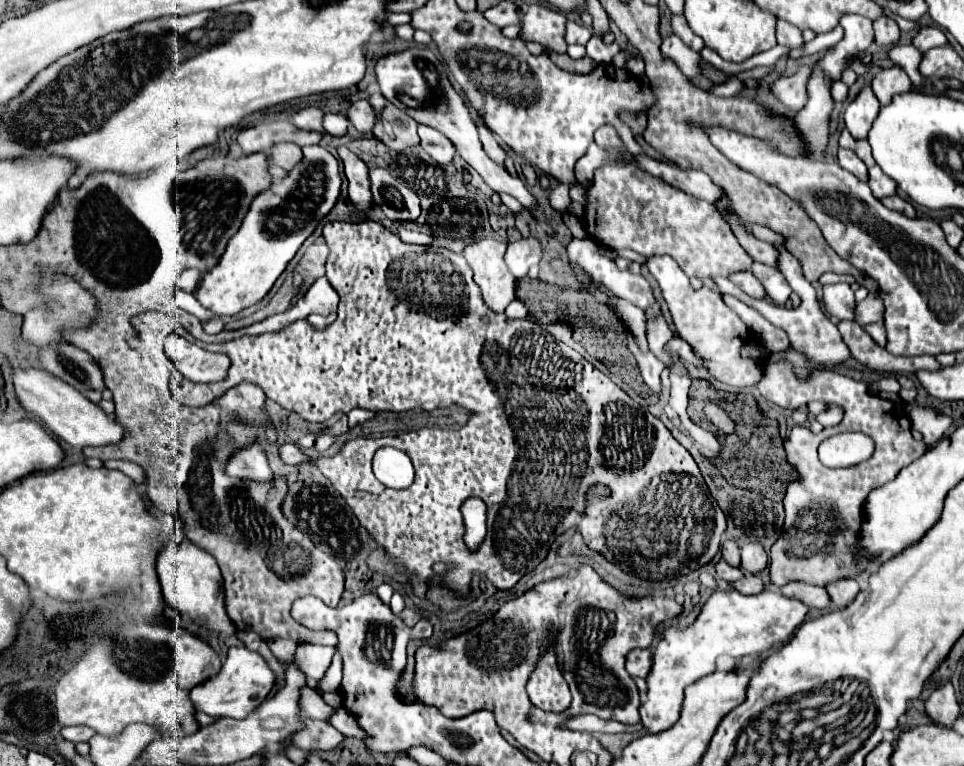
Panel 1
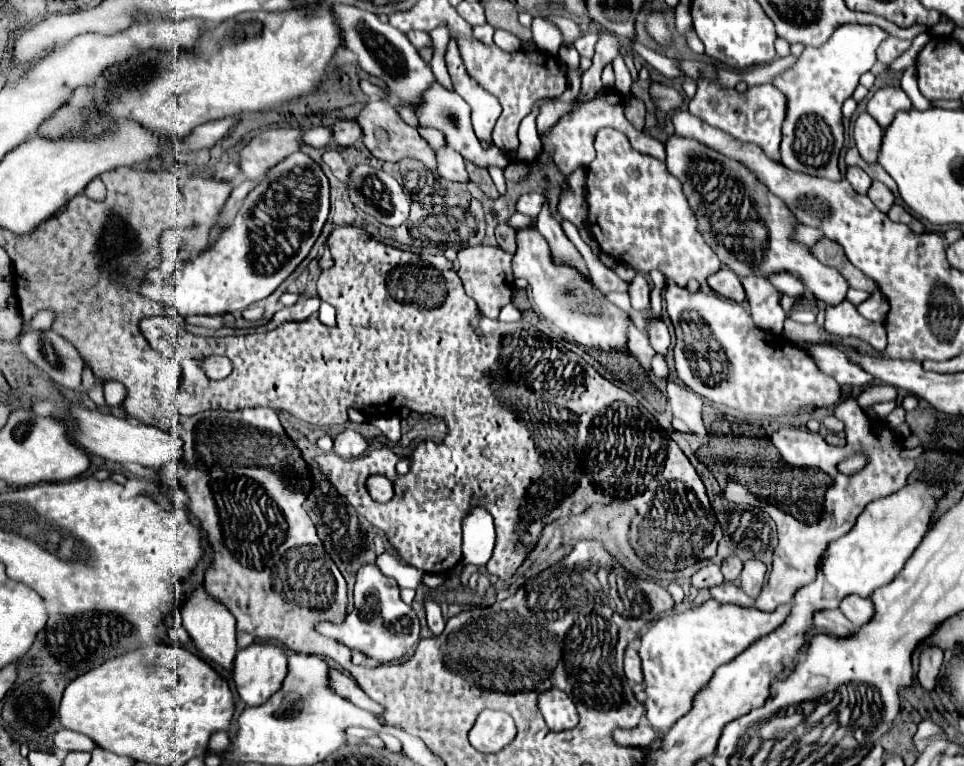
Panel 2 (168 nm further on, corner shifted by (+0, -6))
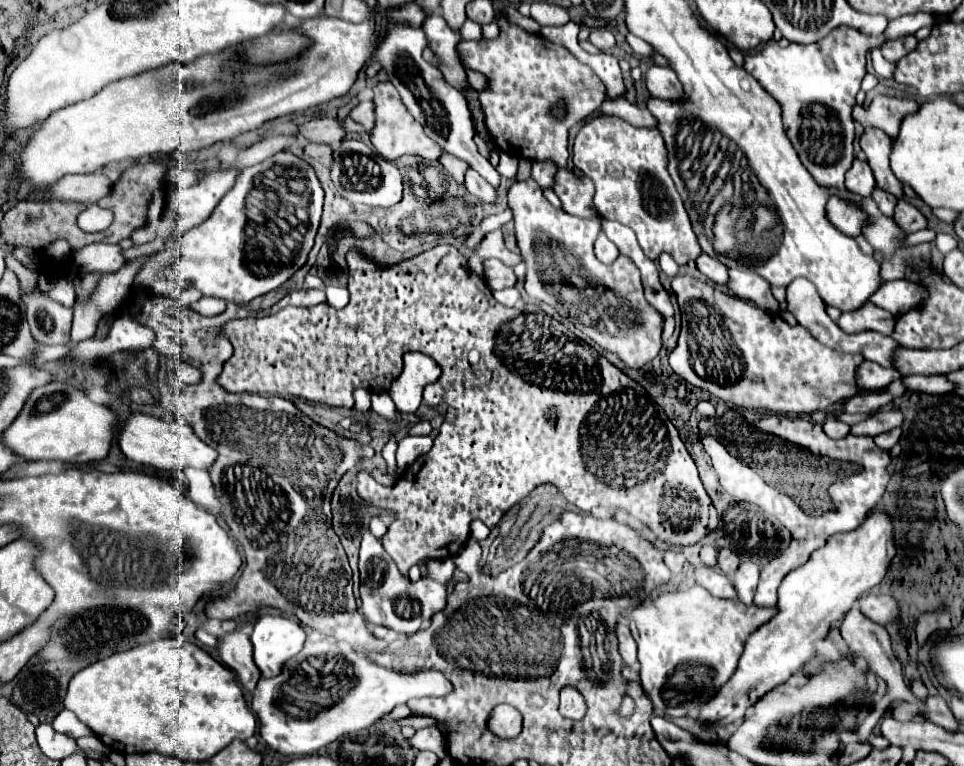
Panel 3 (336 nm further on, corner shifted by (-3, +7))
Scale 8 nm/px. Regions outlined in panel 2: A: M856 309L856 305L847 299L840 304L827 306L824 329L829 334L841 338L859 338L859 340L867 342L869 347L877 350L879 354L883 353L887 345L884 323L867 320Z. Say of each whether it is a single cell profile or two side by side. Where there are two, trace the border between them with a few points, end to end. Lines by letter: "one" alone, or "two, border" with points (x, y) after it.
A: one

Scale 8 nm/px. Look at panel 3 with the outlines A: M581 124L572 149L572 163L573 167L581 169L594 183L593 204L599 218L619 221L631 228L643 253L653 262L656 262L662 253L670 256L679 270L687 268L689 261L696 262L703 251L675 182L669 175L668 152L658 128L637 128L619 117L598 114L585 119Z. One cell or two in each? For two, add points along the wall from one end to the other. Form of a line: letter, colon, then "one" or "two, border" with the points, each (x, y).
A: one

